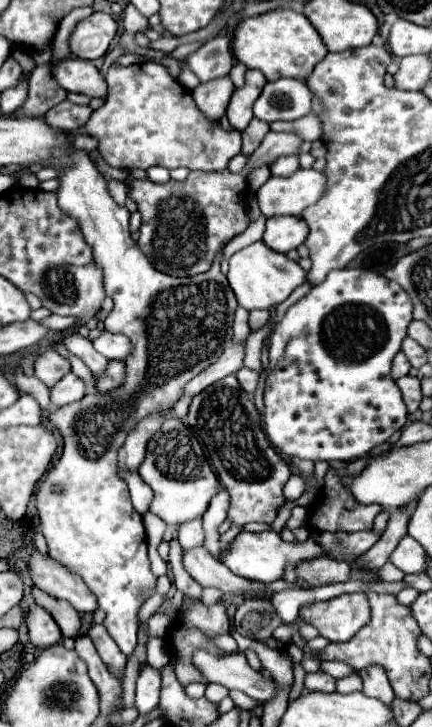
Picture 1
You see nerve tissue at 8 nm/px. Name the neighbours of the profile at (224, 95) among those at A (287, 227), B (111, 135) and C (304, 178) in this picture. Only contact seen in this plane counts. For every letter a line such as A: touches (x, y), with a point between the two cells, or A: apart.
A: apart
B: touches (200, 110)
C: apart

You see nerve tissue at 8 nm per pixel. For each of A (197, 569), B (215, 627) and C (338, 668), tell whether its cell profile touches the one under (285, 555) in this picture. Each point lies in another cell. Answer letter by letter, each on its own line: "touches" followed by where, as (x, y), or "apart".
A: touches (247, 578)
B: apart
C: apart

